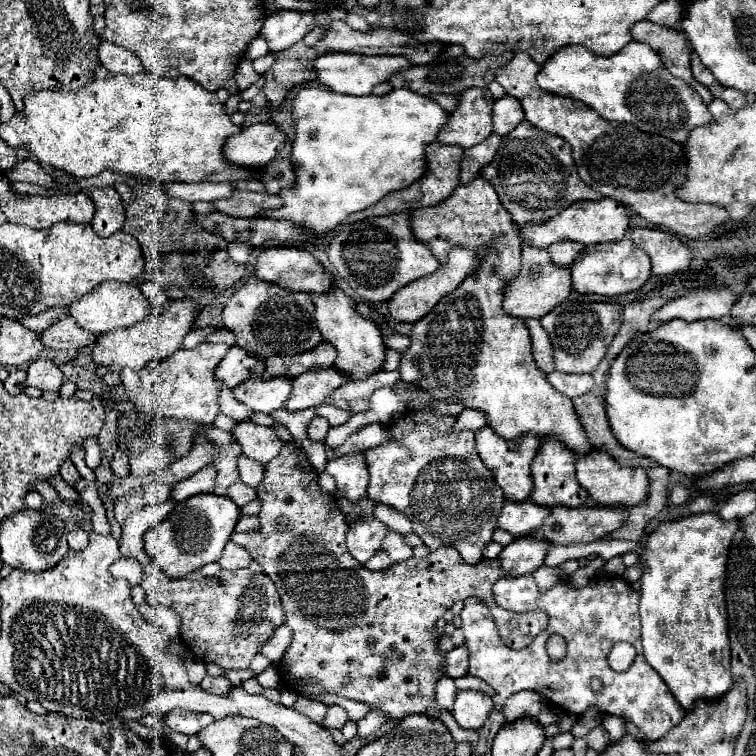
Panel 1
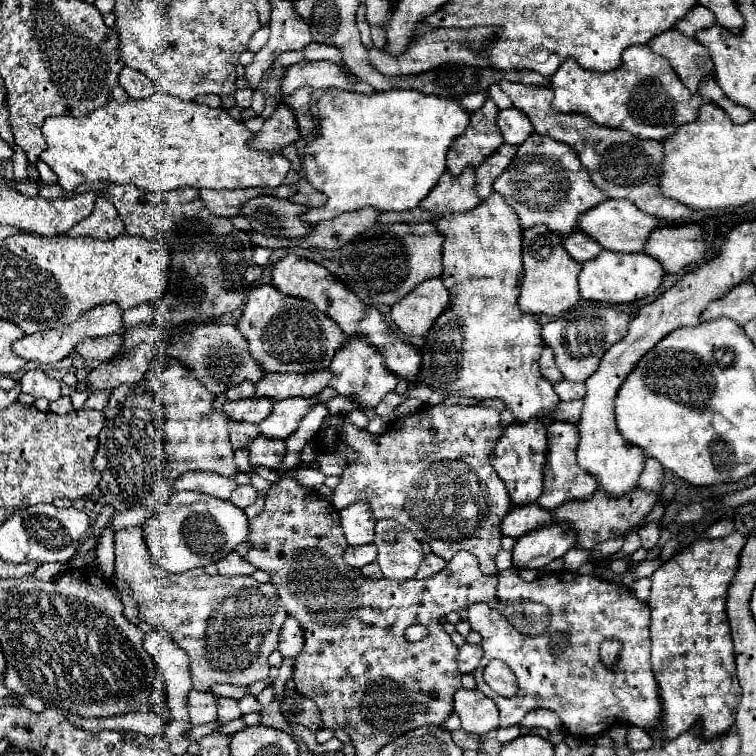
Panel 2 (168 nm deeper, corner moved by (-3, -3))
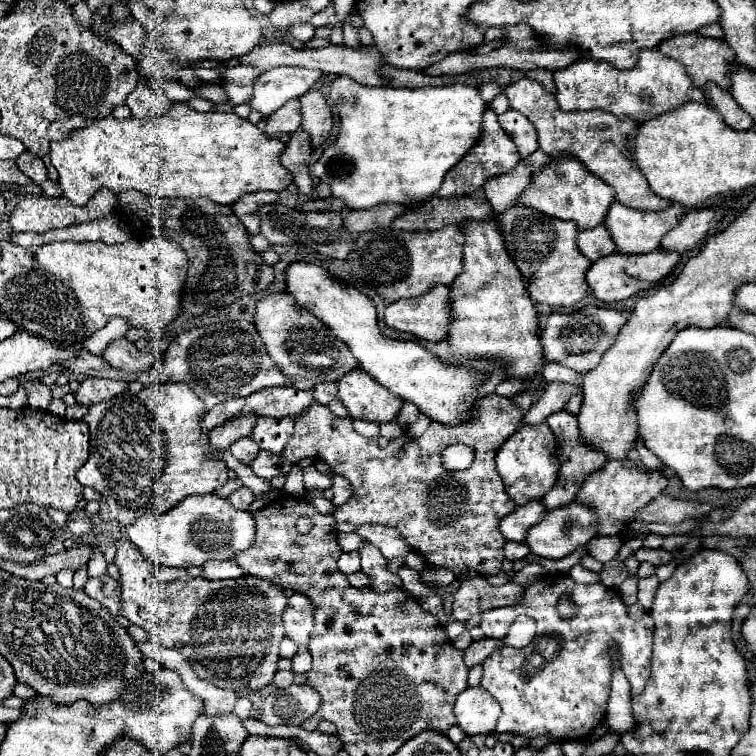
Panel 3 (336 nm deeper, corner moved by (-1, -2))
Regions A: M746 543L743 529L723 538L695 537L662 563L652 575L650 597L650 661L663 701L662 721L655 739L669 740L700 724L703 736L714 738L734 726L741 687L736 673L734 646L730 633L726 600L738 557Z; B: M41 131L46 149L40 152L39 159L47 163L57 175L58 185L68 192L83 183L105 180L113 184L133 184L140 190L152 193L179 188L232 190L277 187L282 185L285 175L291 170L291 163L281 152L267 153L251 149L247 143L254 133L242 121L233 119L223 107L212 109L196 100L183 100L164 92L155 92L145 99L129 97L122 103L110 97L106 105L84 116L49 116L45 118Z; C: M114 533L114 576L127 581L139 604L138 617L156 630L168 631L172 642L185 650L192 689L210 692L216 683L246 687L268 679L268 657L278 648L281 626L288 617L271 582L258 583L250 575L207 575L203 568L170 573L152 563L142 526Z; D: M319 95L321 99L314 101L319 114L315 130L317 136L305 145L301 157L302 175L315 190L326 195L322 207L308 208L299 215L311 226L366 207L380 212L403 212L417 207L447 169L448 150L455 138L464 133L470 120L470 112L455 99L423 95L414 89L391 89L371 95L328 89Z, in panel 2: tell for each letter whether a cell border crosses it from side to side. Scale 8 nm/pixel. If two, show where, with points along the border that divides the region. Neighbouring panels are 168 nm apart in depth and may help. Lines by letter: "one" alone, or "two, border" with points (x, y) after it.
A: one
B: one
C: one
D: one

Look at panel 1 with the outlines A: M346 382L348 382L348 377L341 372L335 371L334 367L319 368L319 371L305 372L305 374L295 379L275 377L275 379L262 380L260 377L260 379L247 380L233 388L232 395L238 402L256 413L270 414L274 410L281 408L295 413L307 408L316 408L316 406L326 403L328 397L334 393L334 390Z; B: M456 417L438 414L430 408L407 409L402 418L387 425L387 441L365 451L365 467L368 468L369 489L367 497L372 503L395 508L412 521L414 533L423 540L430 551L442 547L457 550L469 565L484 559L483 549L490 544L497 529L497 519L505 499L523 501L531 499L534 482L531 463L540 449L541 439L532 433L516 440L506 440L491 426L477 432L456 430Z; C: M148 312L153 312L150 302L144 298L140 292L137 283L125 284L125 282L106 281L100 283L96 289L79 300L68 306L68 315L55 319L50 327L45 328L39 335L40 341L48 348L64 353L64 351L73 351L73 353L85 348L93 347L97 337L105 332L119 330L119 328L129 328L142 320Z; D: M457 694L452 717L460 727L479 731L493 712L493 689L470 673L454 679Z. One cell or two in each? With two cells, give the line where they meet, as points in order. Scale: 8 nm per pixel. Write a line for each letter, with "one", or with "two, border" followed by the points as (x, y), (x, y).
A: two, border (293, 379), (288, 393), (283, 407)
B: two, border (475, 432), (476, 451), (489, 469), (495, 482), (503, 491), (505, 498)
C: two, border (67, 316), (70, 316), (83, 329), (91, 331), (97, 336)
D: two, border (457, 690), (475, 689), (483, 691), (492, 697)

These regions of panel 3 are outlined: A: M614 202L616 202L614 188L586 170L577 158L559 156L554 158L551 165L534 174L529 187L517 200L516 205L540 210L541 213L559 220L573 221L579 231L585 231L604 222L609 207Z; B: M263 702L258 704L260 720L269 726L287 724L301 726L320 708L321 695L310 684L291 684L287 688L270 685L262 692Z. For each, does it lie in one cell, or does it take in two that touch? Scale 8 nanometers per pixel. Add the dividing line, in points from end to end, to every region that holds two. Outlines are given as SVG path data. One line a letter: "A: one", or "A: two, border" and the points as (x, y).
A: one
B: one

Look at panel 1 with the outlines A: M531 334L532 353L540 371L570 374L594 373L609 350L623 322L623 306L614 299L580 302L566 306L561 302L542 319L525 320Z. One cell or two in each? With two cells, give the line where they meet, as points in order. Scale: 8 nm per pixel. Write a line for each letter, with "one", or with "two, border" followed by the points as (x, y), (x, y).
A: two, border (539, 319), (538, 321), (551, 343), (555, 370)

